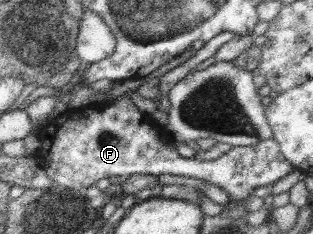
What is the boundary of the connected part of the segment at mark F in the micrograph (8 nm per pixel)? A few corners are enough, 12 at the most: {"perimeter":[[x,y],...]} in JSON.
{"perimeter":[[123,95],[38,131],[55,185],[181,175],[249,198],[295,168],[273,138],[208,161]]}

